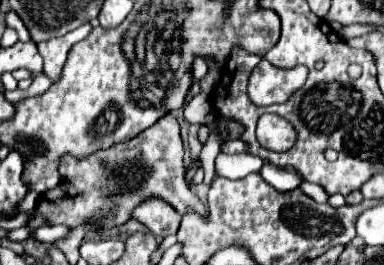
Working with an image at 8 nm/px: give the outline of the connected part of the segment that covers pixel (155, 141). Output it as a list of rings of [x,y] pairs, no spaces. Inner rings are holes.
[[[166,114],[162,116],[162,120],[158,120],[158,124],[152,124],[150,128],[146,128],[146,132],[142,132],[142,136],[136,136],[134,140],[114,144],[82,160],[74,156],[62,156],[60,174],[68,182],[42,196],[42,200],[38,202],[38,220],[32,220],[30,226],[42,226],[46,222],[44,218],[48,218],[50,224],[64,224],[68,228],[76,228],[78,224],[88,220],[96,220],[104,228],[122,226],[128,222],[132,208],[148,196],[166,200],[180,214],[192,208],[200,216],[206,216],[204,204],[184,182],[186,168],[182,164],[182,154],[184,148],[180,126],[172,114]],[[102,160],[108,162],[108,168],[100,166]]]

